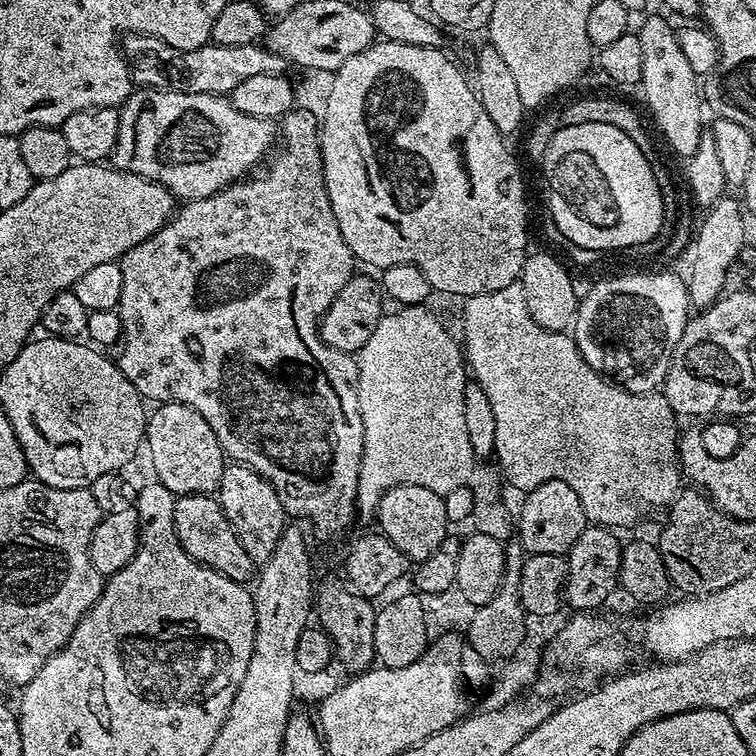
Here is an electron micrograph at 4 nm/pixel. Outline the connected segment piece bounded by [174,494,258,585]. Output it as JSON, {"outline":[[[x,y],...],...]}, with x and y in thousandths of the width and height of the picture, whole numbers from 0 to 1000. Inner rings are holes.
{"outline":[[[284,655],[233,656],[230,701],[235,706],[235,717],[241,717],[241,728],[246,728],[254,741],[269,746],[271,751],[282,751],[299,765],[321,774],[327,774],[340,761],[341,749],[333,742],[331,733],[325,733],[320,717],[315,717],[315,706],[310,706]]]}

